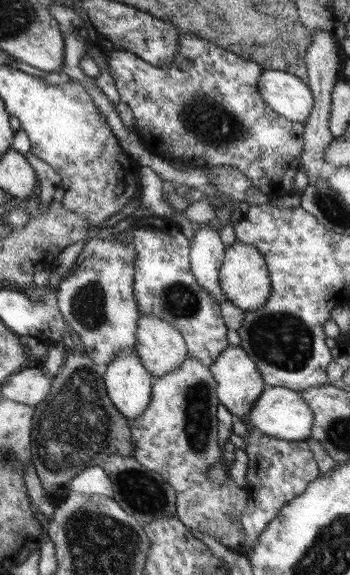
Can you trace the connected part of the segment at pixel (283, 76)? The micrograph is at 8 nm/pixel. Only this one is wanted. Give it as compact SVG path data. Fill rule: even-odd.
M263 69L257 91L274 112L293 122L304 124L313 110L313 93L296 75Z

